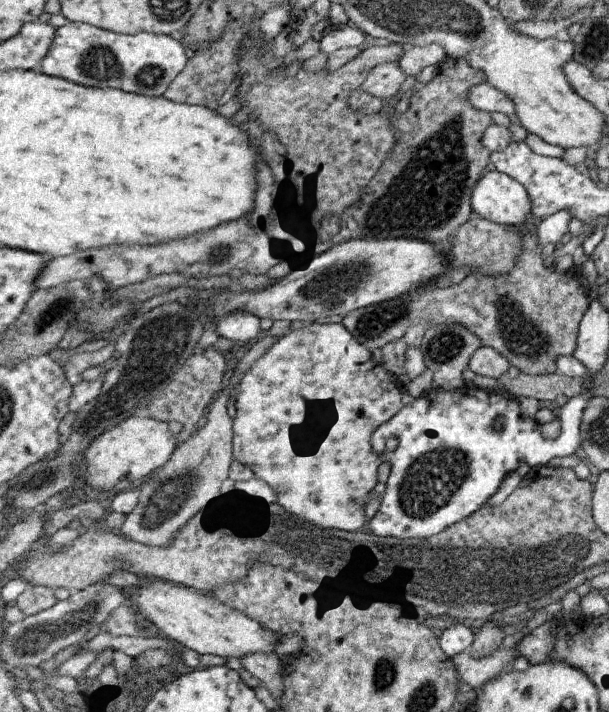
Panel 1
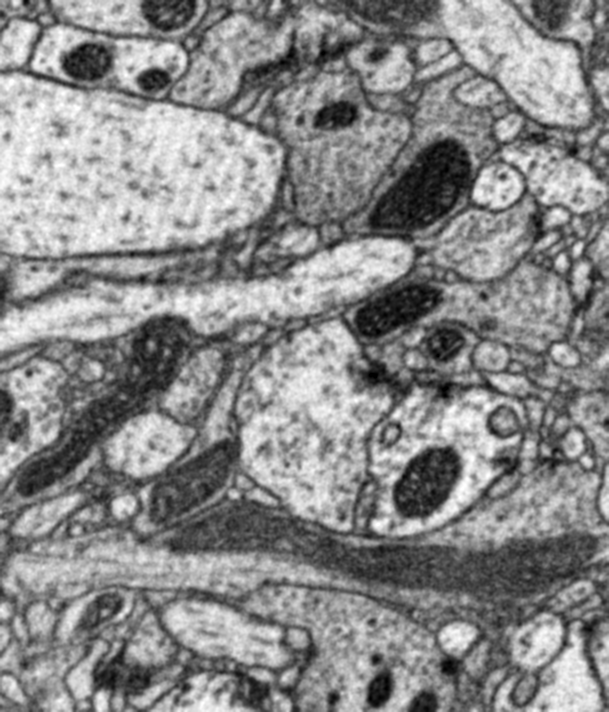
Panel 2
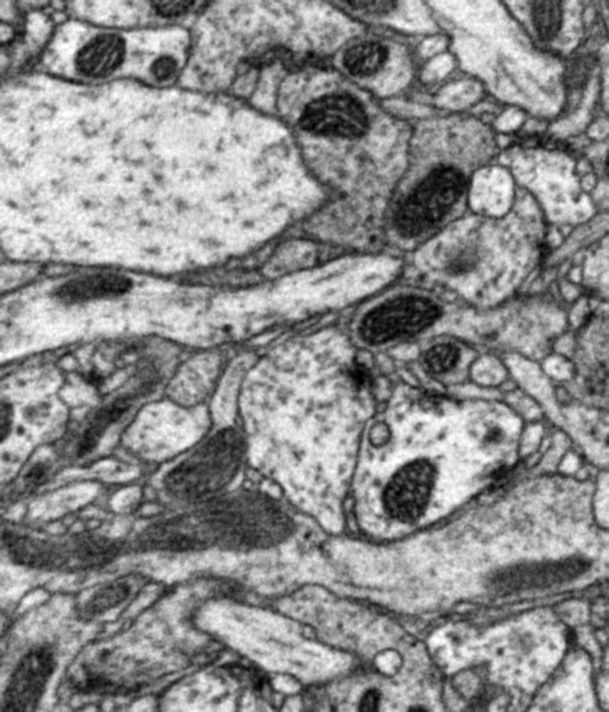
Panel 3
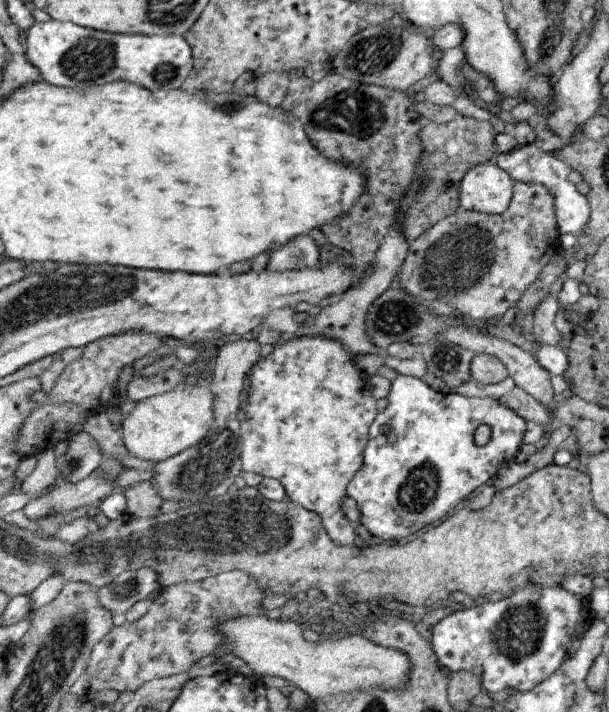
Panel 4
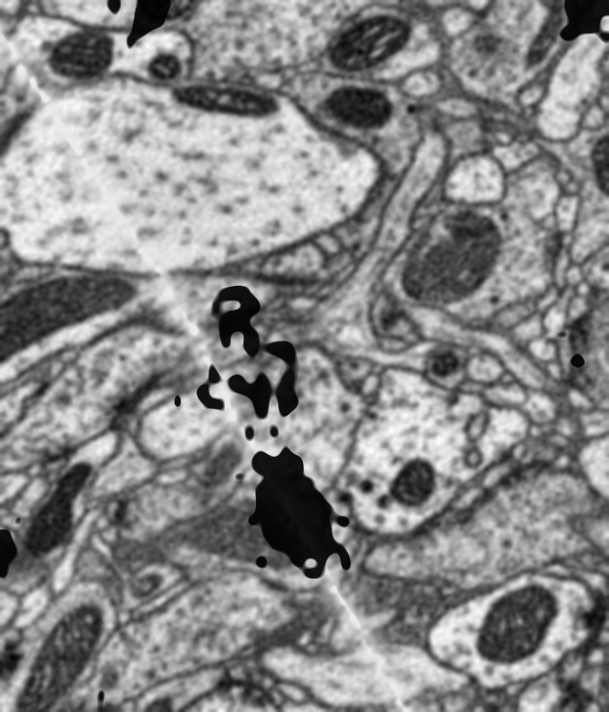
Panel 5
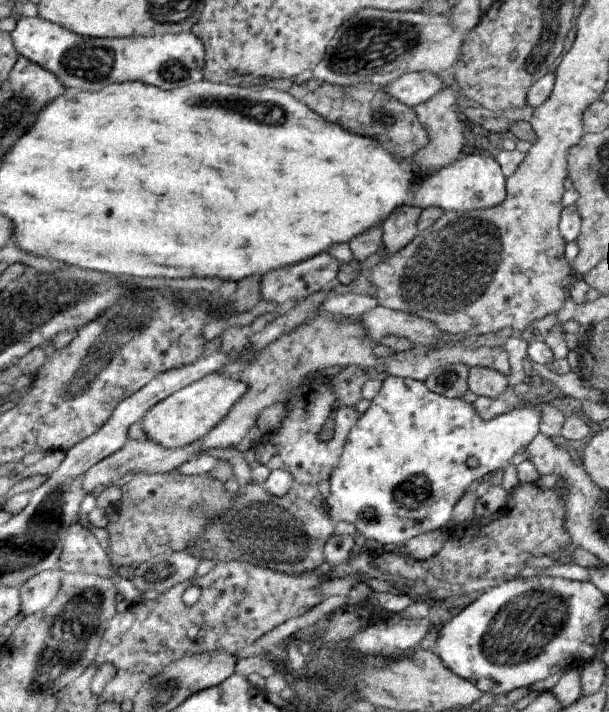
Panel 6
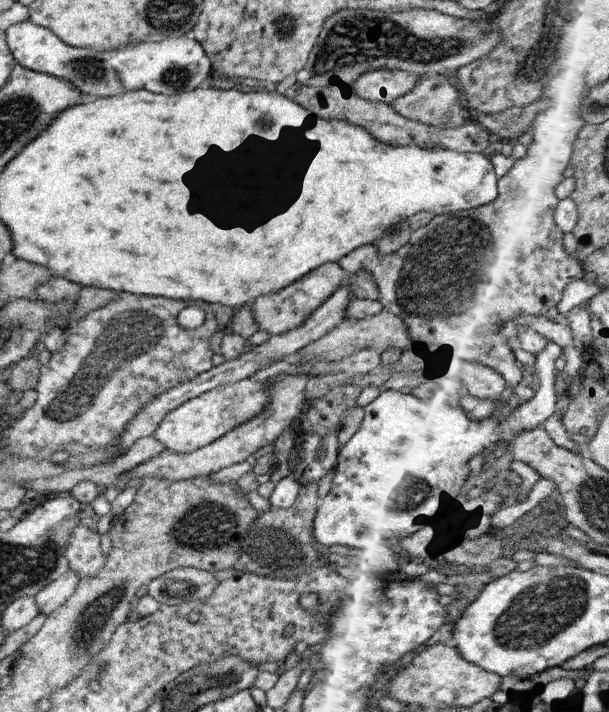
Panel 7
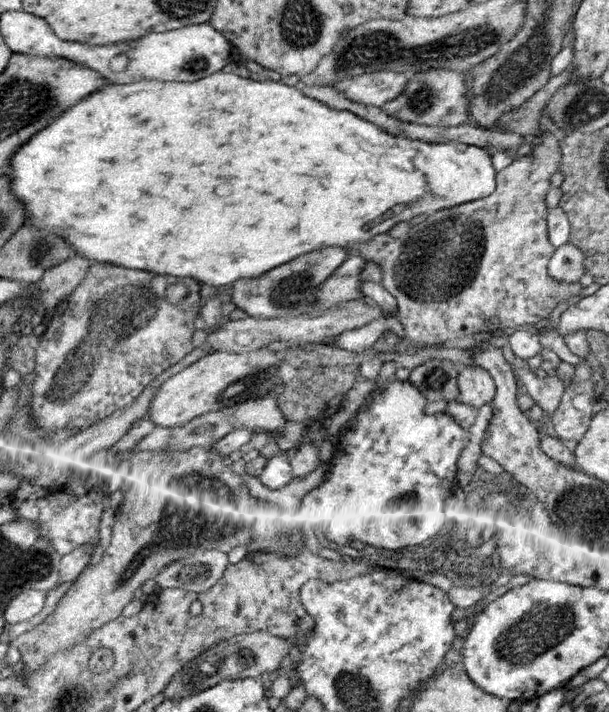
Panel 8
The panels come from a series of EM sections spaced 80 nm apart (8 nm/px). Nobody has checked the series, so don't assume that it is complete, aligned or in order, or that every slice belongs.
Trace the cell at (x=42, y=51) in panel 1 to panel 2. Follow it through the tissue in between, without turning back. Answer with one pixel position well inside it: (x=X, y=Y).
(x=11, y=52)

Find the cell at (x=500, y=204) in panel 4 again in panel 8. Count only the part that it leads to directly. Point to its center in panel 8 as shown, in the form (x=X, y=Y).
(x=230, y=179)

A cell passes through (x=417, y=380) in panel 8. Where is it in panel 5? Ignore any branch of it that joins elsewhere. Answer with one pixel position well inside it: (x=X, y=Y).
(x=445, y=366)

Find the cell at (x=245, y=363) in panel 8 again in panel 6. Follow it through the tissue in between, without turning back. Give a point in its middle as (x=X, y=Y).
(x=195, y=412)

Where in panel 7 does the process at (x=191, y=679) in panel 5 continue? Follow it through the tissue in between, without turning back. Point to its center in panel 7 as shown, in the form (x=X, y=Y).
(x=215, y=682)

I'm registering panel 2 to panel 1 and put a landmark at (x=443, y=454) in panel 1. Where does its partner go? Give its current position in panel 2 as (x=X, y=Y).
(x=445, y=451)

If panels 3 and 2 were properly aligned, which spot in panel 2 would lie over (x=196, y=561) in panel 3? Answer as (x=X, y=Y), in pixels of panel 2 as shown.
(x=188, y=571)

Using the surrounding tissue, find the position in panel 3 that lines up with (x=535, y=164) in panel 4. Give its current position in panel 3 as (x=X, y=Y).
(x=533, y=161)

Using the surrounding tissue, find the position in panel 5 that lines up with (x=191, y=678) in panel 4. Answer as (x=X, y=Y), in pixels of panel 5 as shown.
(x=194, y=683)

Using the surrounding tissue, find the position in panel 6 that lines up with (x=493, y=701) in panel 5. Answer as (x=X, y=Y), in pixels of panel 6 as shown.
(x=496, y=706)

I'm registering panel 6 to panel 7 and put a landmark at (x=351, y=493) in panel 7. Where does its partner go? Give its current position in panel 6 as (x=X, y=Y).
(x=355, y=480)

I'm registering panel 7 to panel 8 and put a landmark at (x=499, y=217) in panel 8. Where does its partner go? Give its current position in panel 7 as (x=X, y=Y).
(x=503, y=224)

